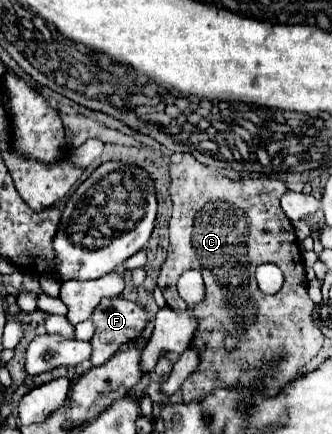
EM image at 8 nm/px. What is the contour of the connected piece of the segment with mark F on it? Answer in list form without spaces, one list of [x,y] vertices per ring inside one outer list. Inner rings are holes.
[[[108,297],[92,313],[96,333],[92,337],[92,363],[104,365],[124,343],[136,341],[146,329],[148,315],[138,303],[122,297]]]

